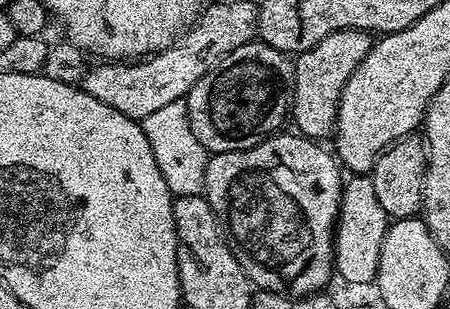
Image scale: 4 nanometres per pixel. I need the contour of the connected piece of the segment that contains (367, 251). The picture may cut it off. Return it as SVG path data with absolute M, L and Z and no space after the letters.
M349 176L340 190L340 213L336 216L335 276L349 281L352 285L371 286L376 280L378 263L382 255L382 243L386 239L389 224L389 215L386 211L382 211L382 203L378 203L378 195L374 191L371 176Z

